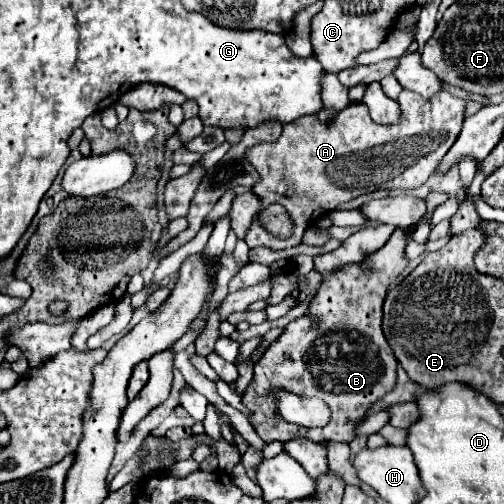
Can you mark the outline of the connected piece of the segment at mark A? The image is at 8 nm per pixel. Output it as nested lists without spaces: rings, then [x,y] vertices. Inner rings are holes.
[[[402,90],[402,94],[398,96],[398,104],[400,104],[402,114],[396,124],[384,126],[375,123],[369,116],[368,108],[362,102],[358,102],[358,104],[350,104],[348,108],[344,108],[340,116],[336,116],[336,119],[326,124],[322,124],[318,116],[314,114],[302,116],[300,120],[294,120],[292,124],[284,126],[284,132],[276,144],[258,144],[256,148],[252,148],[252,152],[248,152],[248,158],[260,174],[260,180],[252,186],[252,192],[260,198],[260,206],[258,206],[256,216],[252,218],[252,224],[246,232],[244,242],[250,248],[256,248],[256,246],[272,248],[272,246],[284,246],[286,240],[290,240],[290,238],[272,236],[260,224],[260,218],[258,218],[260,212],[272,204],[284,206],[284,210],[288,212],[294,224],[294,232],[292,232],[294,236],[296,232],[300,232],[300,228],[306,230],[306,226],[314,224],[314,220],[326,216],[328,212],[336,210],[342,202],[348,202],[356,196],[362,196],[362,194],[368,194],[380,188],[410,190],[410,188],[422,186],[430,178],[430,174],[436,170],[436,164],[440,164],[444,154],[456,142],[462,130],[466,104],[462,98],[450,94],[448,90],[440,90],[428,100],[418,96],[416,92]]]

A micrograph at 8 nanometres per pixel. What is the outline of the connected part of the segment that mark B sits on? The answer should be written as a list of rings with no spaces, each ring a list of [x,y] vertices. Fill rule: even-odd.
[[[394,230],[386,246],[370,254],[362,264],[346,264],[338,272],[326,274],[308,312],[290,322],[284,334],[274,340],[256,362],[254,380],[242,396],[242,402],[252,412],[252,424],[264,442],[308,438],[316,442],[350,444],[356,438],[356,426],[370,406],[394,390],[398,362],[382,332],[382,302],[388,286],[408,264],[402,256],[406,242],[406,230]],[[272,388],[322,398],[330,408],[330,422],[324,428],[288,424],[278,408],[272,406]]]

